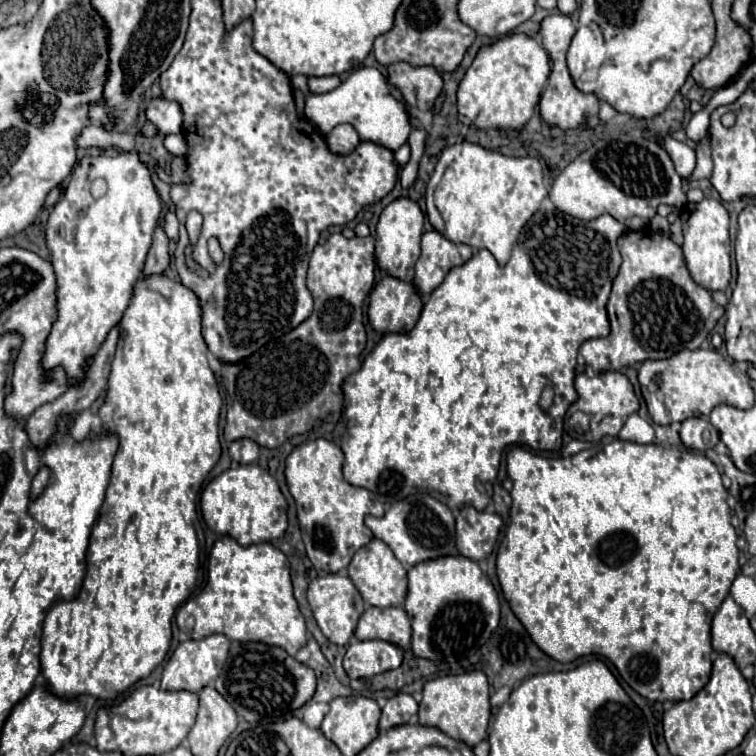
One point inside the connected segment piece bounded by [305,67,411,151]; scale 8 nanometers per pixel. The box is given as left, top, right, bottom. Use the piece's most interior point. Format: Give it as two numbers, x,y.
364,99

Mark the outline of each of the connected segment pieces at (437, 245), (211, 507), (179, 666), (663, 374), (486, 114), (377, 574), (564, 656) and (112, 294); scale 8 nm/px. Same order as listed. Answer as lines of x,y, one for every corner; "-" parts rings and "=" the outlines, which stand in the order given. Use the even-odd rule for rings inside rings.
427,231
421,239
421,257
415,263
413,285
421,297
427,297
441,285
449,269
463,265
473,255
469,245
455,245
437,231
=
257,463
239,465
215,477
201,493
201,513
211,531
233,537
243,547
279,539
287,529
287,501
277,481
=
209,635
209,637
199,639
199,641
193,641
193,639
183,641
183,643
173,651
173,655
169,657
167,665
163,667
161,689
169,689
169,691
185,689
185,691
199,693
205,685
209,685
211,681
217,679
219,671
223,669
225,661
227,661
229,645
231,645
231,643
229,643
229,639
227,639
225,635
=
683,349
669,359
643,361
639,367
641,395
657,425
681,423
689,417
707,417
713,407
727,403
737,409
751,409
755,403
749,379
733,369
715,349
=
523,33
497,39
489,47
481,47
457,91
457,111
477,129
515,131
521,129
533,115
541,91
547,83
551,65
547,51
=
371,539
367,545
363,545
349,563
349,579
361,593
363,601
375,607
401,607
405,603
407,595
407,571
405,567
395,559
393,551
379,539
=
613,439
609,443
595,443
591,449
579,451
573,457
555,457
545,459
527,449
513,447
507,453
507,473
513,481
511,497
511,523
497,551
497,577
503,589
503,595
523,623
531,639
541,651
549,657
569,663
575,657
583,655
603,655
607,657
623,677
623,681
635,689
641,697
649,701
689,701
697,691
705,687
712,671
713,649
711,647
711,619
715,609
729,595
731,583
739,571
739,549
737,533
731,525
731,509
727,505
727,489
723,487
721,473
717,467
701,453
687,449
671,449
655,443
639,445
631,441
=
119,153
115,157
99,155
99,157
83,157
73,173
71,181
53,207
47,221
47,247
51,251
51,263
57,275
57,309
59,317
47,337
47,349
43,355
43,369
49,371
57,365
65,367
67,377
79,381
85,371
85,357
93,357
107,333
119,323
121,313
125,313
131,297
133,285
141,277
141,269
147,257
147,251
153,241
153,231
161,219
161,199
151,181
151,171
139,159
137,153
-
97,181
105,183
105,189
97,193
93,187

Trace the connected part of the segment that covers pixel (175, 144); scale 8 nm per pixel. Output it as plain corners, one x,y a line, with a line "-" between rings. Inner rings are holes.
181,133
179,135
167,135
165,137
165,147
171,155
185,157
185,137

